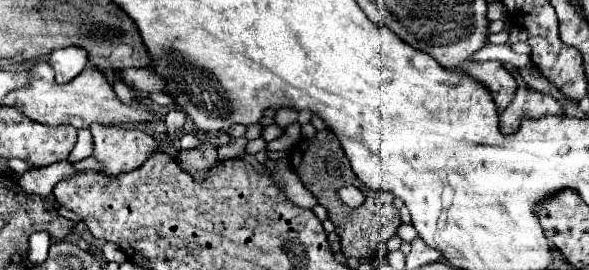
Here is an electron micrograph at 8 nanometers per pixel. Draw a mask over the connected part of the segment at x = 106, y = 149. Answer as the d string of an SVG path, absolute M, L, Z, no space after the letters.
M94 123L94 125L90 125L90 131L92 131L92 137L94 137L94 153L92 153L92 157L104 165L104 175L120 175L120 173L126 173L126 171L134 171L158 148L172 155L172 157L177 157L178 153L180 153L169 142L156 141L152 135L148 135L144 131L138 131L138 129L104 127L100 123Z

